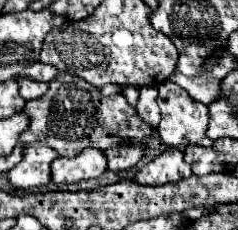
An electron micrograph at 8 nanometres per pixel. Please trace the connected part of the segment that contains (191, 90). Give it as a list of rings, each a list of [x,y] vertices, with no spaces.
[[[175,72],[175,74],[171,74],[169,80],[175,82],[177,86],[181,86],[193,100],[197,100],[197,102],[201,102],[205,106],[209,106],[211,102],[221,98],[219,80],[213,78],[209,72],[199,74],[199,76],[191,76],[191,78]]]

